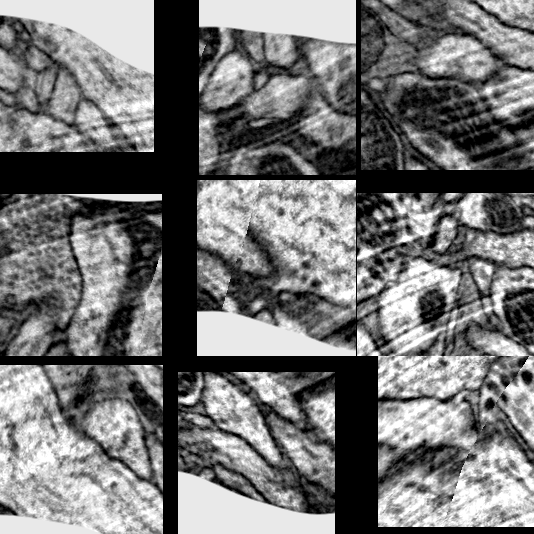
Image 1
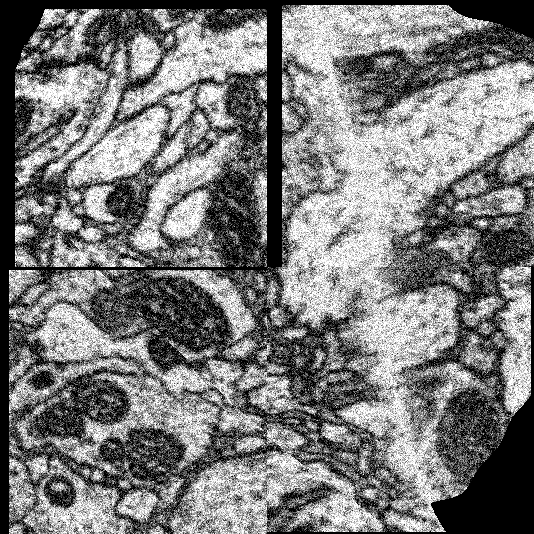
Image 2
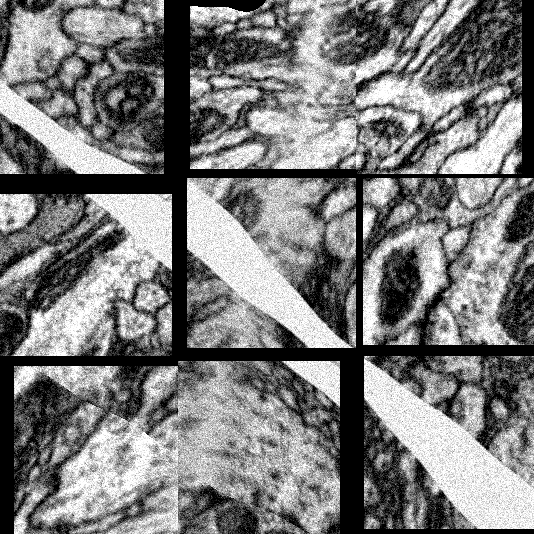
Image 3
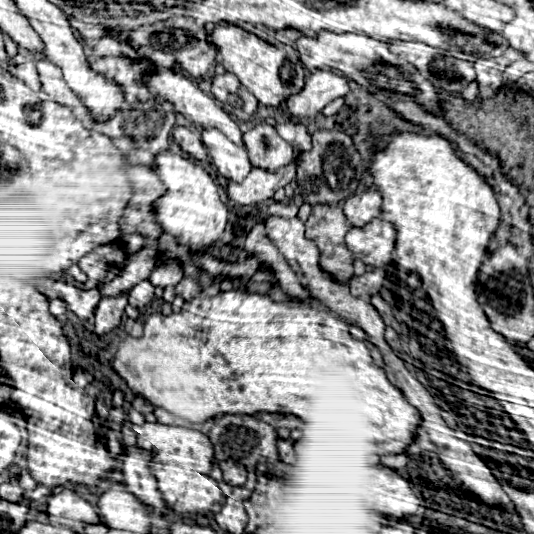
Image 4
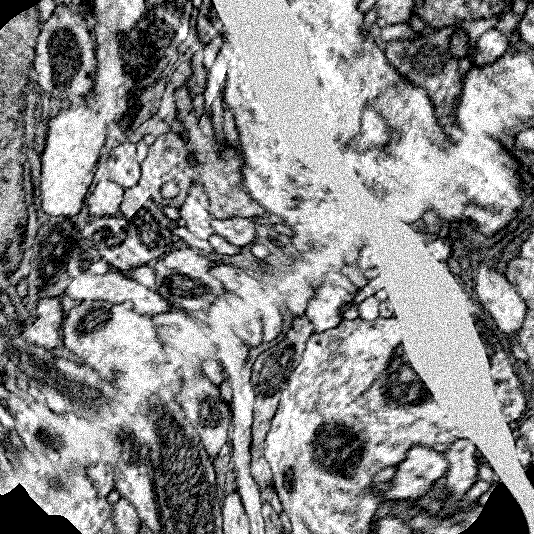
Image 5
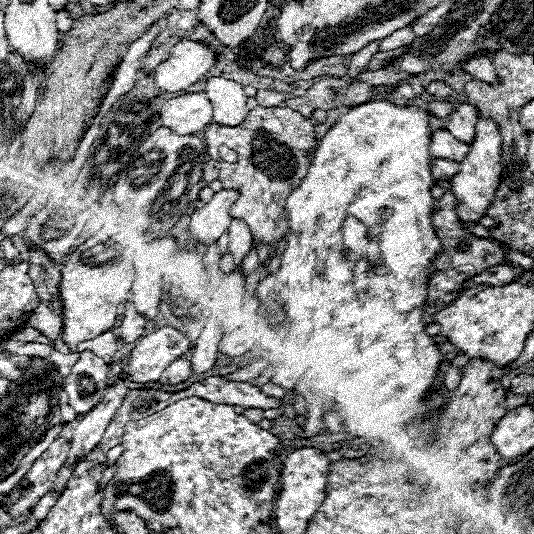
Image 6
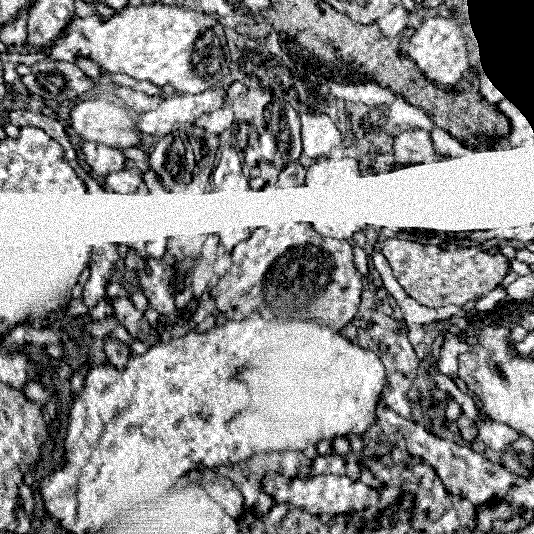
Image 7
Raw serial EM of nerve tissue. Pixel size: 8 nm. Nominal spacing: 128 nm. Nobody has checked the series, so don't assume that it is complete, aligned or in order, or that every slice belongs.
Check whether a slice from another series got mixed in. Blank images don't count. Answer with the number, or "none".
1

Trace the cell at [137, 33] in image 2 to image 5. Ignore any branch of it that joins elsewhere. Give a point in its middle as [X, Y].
[112, 285]

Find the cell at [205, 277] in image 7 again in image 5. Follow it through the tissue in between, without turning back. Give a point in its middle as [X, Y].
[326, 58]

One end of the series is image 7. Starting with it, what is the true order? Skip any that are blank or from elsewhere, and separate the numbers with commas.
7, 6, 5, 4, 3, 2

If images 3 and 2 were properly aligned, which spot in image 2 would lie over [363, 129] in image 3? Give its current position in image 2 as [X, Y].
[55, 203]

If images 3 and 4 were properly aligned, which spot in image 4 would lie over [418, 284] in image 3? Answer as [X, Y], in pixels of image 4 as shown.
[153, 208]

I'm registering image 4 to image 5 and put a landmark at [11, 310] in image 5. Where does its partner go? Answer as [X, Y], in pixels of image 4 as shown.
[348, 65]

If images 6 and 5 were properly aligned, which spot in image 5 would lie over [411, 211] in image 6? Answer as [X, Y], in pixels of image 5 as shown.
[377, 74]

